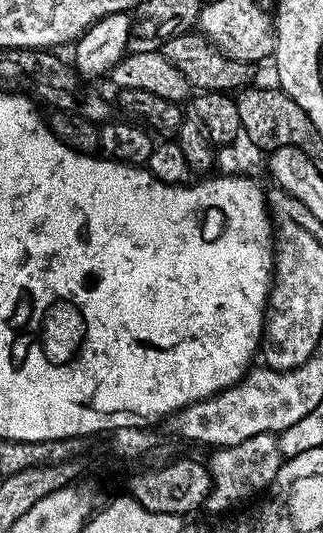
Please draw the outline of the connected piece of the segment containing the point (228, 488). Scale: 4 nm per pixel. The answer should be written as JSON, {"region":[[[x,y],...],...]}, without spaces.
{"region":[[[257,433],[257,437],[249,437],[249,441],[241,441],[241,445],[220,447],[210,452],[211,459],[206,465],[211,471],[211,492],[207,495],[206,510],[227,513],[230,507],[239,507],[250,501],[254,495],[268,490],[274,483],[281,469],[285,456],[279,448],[279,440],[272,433]]]}

